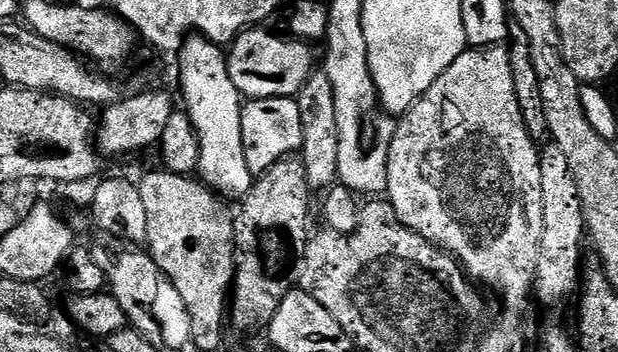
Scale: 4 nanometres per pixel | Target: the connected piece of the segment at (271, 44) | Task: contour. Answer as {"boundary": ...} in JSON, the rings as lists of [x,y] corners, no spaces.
{"boundary":[[[252,26],[246,32],[239,33],[230,45],[228,68],[239,95],[247,100],[274,96],[298,97],[316,71],[315,56],[311,53],[312,45],[298,38],[266,32],[265,29],[263,26]]]}

